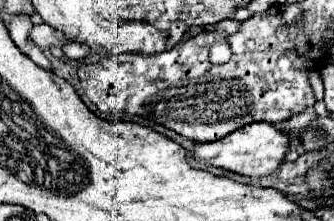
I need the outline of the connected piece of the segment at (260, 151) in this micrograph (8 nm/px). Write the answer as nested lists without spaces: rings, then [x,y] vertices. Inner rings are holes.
[[[252,123],[252,125],[244,125],[244,129],[238,129],[218,141],[196,143],[192,149],[192,157],[198,161],[202,159],[204,165],[220,167],[238,175],[262,177],[278,171],[288,147],[290,147],[288,137],[284,137],[284,133],[278,131],[272,123]]]

